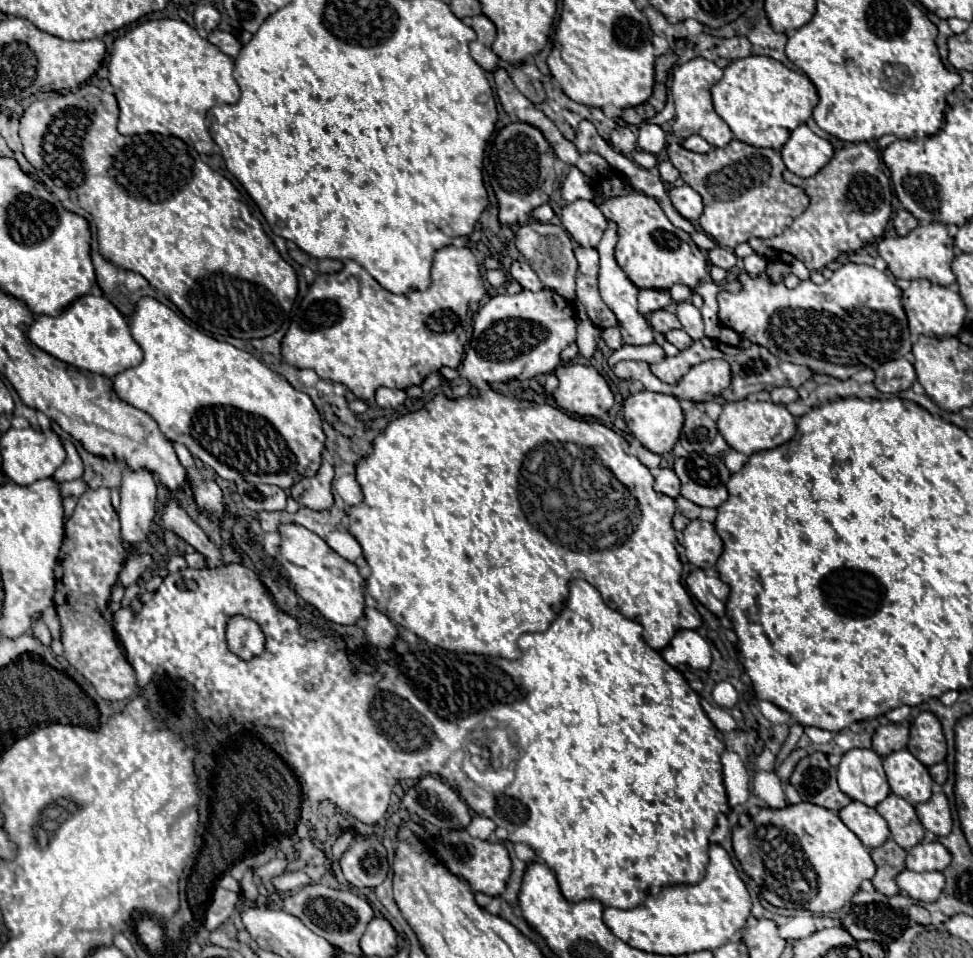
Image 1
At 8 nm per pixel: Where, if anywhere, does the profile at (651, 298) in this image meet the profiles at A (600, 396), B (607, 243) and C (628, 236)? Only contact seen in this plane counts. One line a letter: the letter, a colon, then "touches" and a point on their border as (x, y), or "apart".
A: apart
B: touches (637, 303)
C: touches (654, 288)

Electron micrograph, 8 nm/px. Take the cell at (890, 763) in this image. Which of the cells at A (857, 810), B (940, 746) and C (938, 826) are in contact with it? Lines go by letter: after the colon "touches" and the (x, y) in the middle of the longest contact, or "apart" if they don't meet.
A: apart
B: touches (916, 757)
C: touches (927, 800)

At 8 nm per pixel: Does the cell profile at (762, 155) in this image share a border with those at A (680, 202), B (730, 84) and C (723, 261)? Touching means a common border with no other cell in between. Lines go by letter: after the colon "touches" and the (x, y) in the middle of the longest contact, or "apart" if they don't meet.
A: touches (701, 199)
B: touches (755, 146)
C: touches (725, 247)

